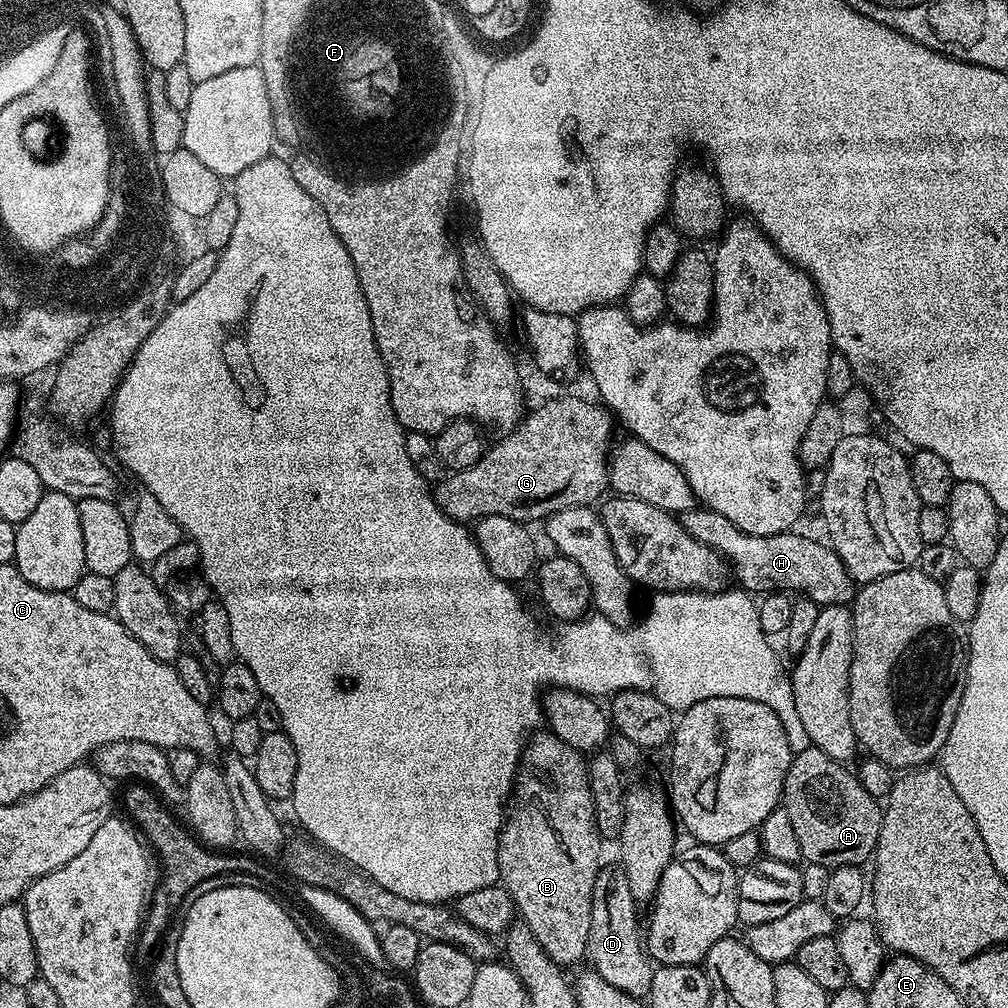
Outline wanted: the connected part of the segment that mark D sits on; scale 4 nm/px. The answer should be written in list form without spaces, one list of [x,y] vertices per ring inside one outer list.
[[[601,867],[598,878],[594,878],[594,894],[590,910],[590,938],[586,960],[591,971],[601,978],[637,998],[647,997],[654,971],[653,961],[647,951],[642,950],[642,928],[636,925],[638,904],[634,894],[630,894],[630,882],[626,882],[623,867]]]

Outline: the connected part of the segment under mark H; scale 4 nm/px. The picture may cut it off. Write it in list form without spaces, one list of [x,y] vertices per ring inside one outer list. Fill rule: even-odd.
[[[697,506],[679,517],[681,527],[685,528],[689,535],[693,536],[698,542],[713,548],[718,555],[723,556],[728,561],[731,571],[741,589],[749,594],[772,594],[777,590],[783,590],[788,594],[803,594],[807,599],[813,600],[815,604],[821,606],[826,604],[851,605],[856,598],[858,591],[857,581],[846,570],[840,555],[835,552],[827,543],[819,544],[816,540],[811,540],[808,536],[803,536],[800,530],[774,534],[773,536],[748,536],[738,530],[722,514],[711,512],[710,509]]]

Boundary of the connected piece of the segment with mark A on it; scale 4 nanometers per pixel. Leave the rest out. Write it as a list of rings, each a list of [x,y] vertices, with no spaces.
[[[807,748],[795,753],[786,774],[782,807],[790,814],[790,823],[794,825],[794,834],[798,837],[798,850],[809,864],[821,864],[827,868],[837,868],[847,864],[863,865],[864,859],[871,857],[876,850],[878,834],[882,826],[882,804],[871,796],[860,781],[857,773],[841,761],[822,754],[817,748]]]

